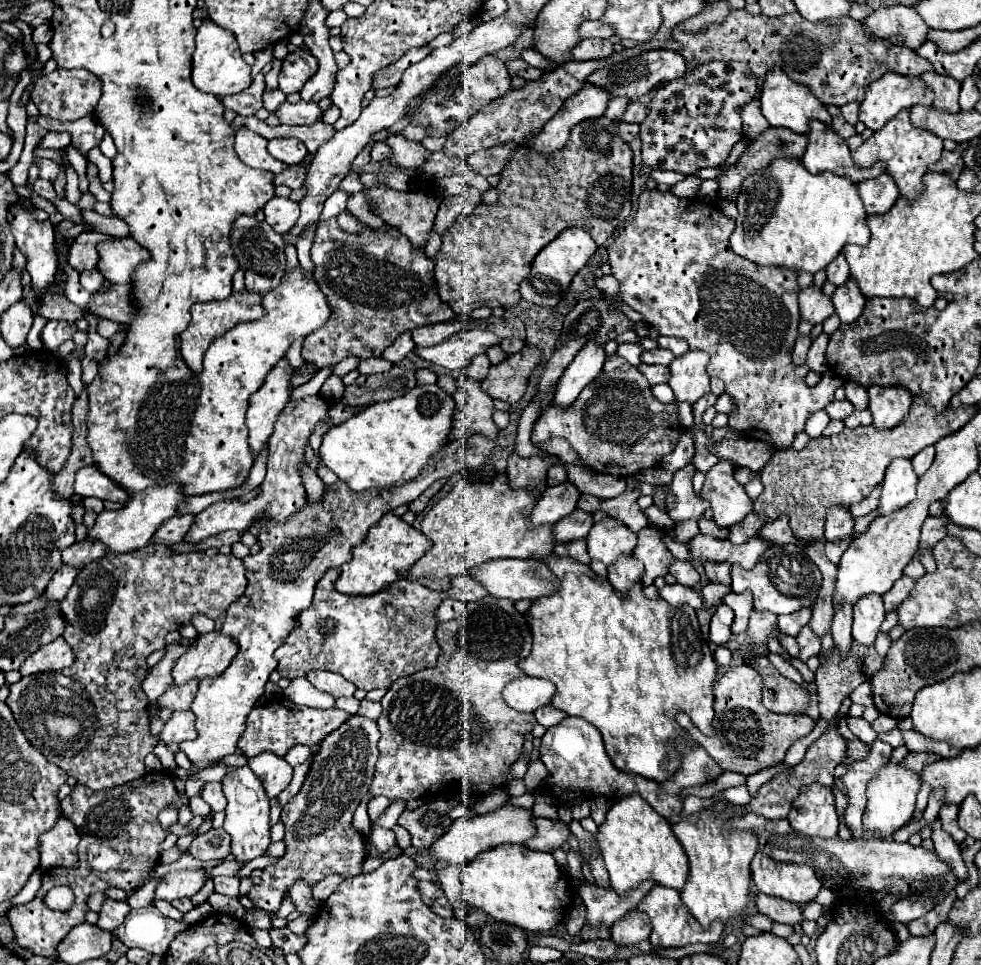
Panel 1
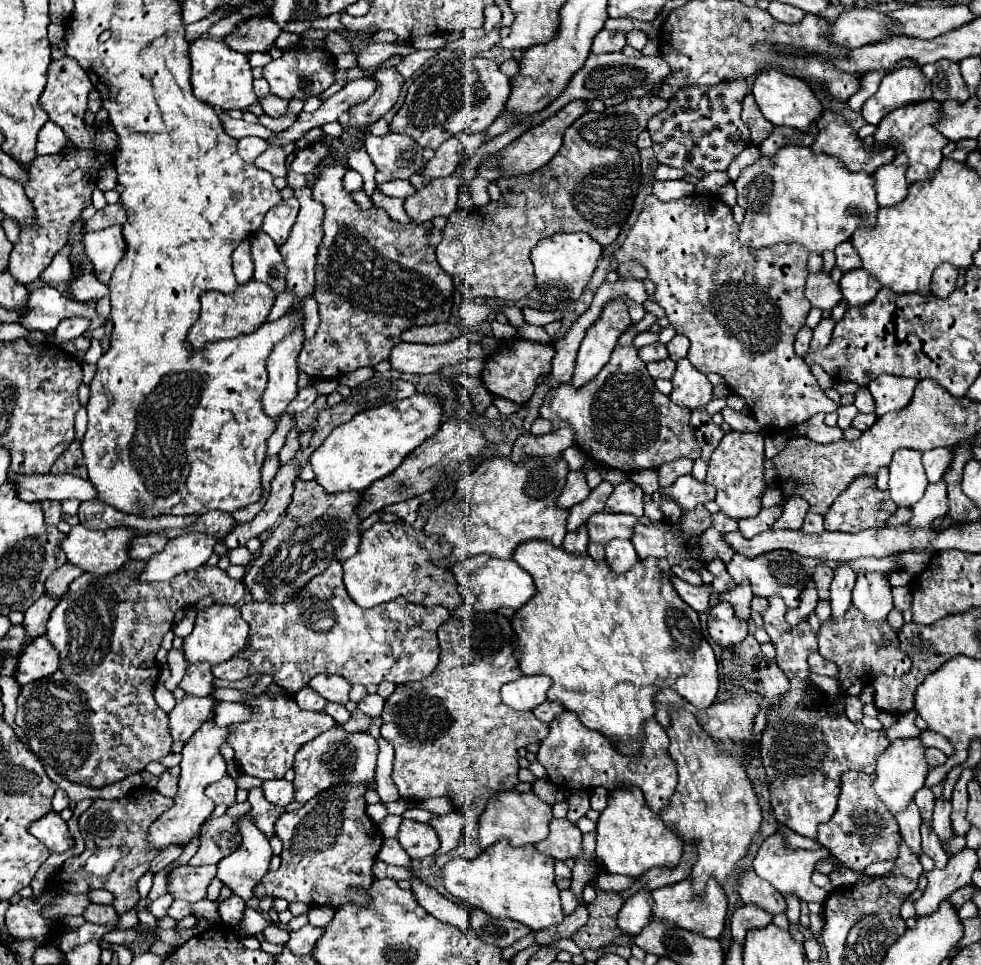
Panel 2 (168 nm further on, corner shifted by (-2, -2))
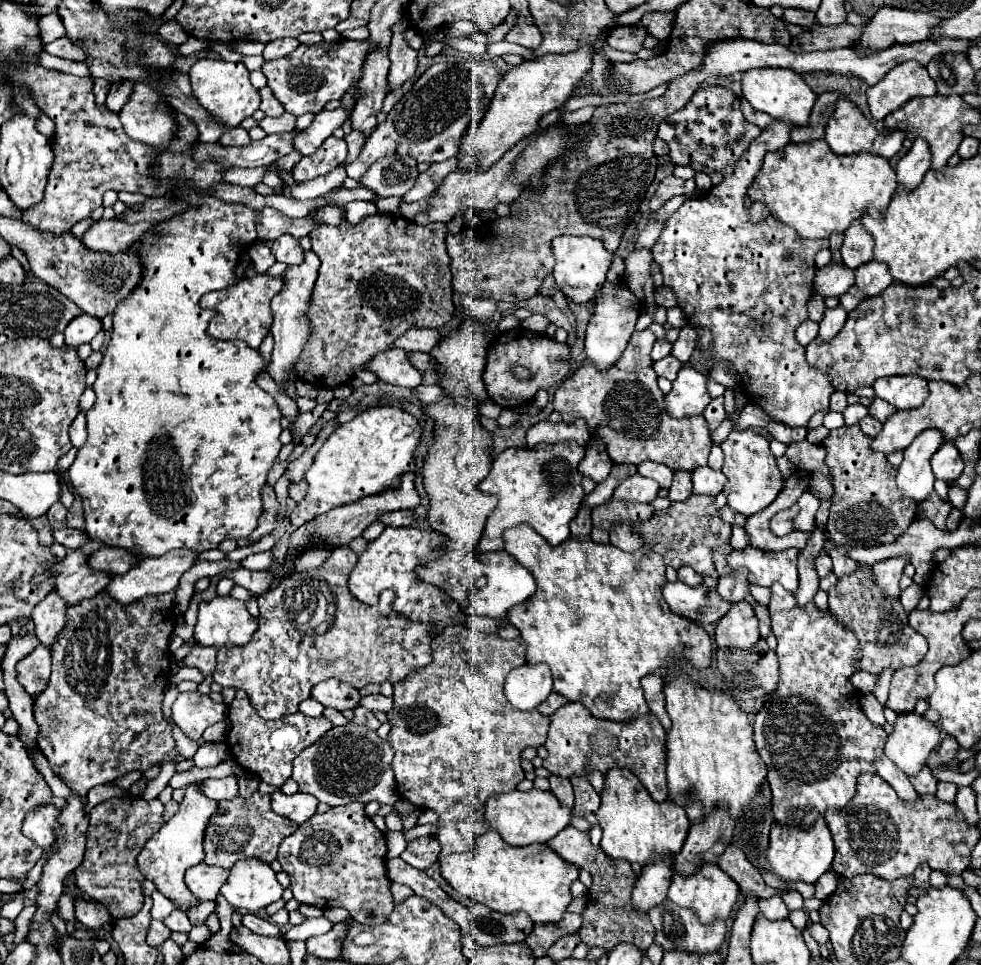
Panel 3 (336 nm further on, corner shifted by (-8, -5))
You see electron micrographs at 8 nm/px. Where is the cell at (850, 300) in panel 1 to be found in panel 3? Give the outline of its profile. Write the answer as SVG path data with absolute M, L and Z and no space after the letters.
M870 261L864 263L862 267L856 269L856 287L866 293L868 297L876 297L880 295L894 279L888 273L886 263L878 263L878 261Z

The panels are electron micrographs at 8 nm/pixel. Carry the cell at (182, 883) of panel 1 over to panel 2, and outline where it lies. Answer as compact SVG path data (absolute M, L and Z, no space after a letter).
M178 866L168 876L168 892L186 902L198 902L206 896L208 884L216 878L216 866Z

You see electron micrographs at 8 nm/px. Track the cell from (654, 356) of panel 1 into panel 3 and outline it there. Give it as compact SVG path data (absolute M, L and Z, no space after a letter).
M658 339L658 341L654 343L654 349L652 349L652 361L664 359L664 357L670 355L670 353L672 353L672 345L670 345L668 341L664 341L664 339Z

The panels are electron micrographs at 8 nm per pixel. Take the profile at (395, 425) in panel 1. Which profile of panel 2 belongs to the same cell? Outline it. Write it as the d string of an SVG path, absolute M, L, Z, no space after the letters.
M414 394L396 404L370 408L358 412L350 422L336 426L330 436L312 452L310 466L314 470L314 482L328 494L366 490L374 480L394 472L404 456L418 448L440 428L442 406L434 396Z

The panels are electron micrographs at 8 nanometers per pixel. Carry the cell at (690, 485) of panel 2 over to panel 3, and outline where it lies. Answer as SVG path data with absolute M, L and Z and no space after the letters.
M698 467L692 471L692 493L696 495L718 495L726 485L726 475L710 467Z

